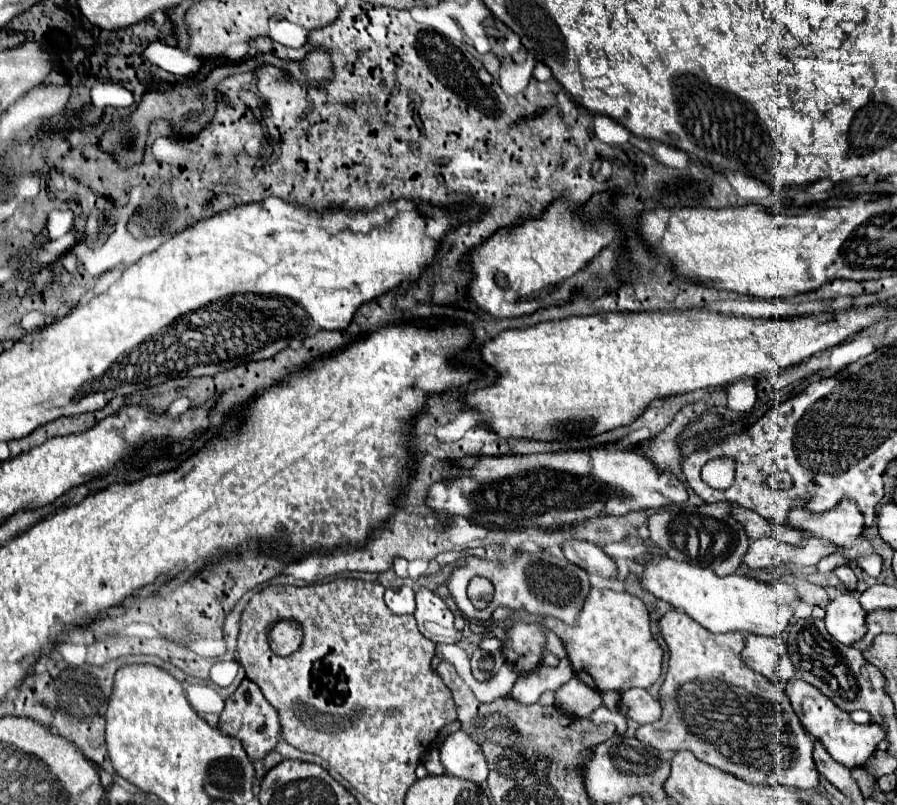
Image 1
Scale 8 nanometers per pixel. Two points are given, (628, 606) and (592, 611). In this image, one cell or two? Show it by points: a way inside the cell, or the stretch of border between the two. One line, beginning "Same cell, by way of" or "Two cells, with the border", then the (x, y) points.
Same cell, by way of (606, 604)

